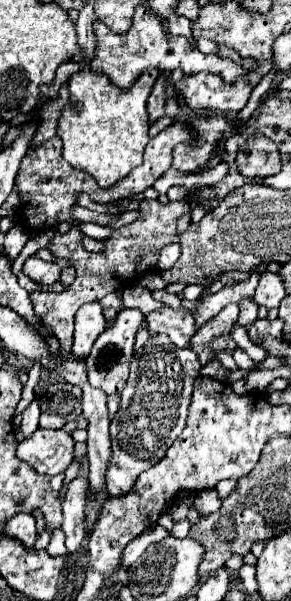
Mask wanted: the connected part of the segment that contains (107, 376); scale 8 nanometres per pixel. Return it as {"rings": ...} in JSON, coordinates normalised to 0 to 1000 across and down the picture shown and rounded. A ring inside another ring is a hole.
{"rings":[[[426,512],[412,516],[399,536],[385,546],[357,549],[337,566],[323,569],[323,579],[309,586],[309,592],[296,596],[296,606],[302,606],[302,629],[309,629],[309,639],[323,646],[344,646],[357,649],[364,656],[392,656],[392,652],[412,652],[440,632],[440,609],[447,609],[447,599],[454,599],[454,589],[460,589],[460,562],[467,562],[467,549],[488,536],[495,522],[481,522],[481,516],[467,512]]]}

